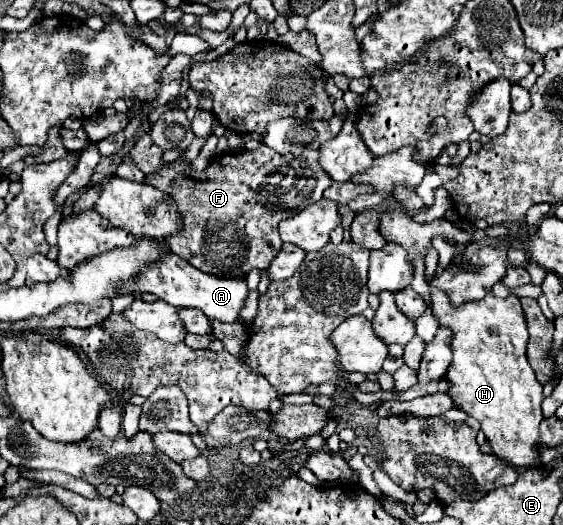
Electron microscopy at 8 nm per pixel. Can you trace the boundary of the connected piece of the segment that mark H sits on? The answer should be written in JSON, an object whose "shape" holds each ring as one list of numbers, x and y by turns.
{"shape":[[431,286,429,292,433,318,439,328,449,328,453,332,449,340,453,362,445,374,449,384,447,394,453,400,453,408,463,410,481,424,481,432,491,444,493,454,505,462,517,468,541,464,537,438,539,422,543,420,543,386,537,384,533,368,529,368,525,358,529,332,519,298,515,294,497,298,489,288,481,300,453,306,447,292]]}

